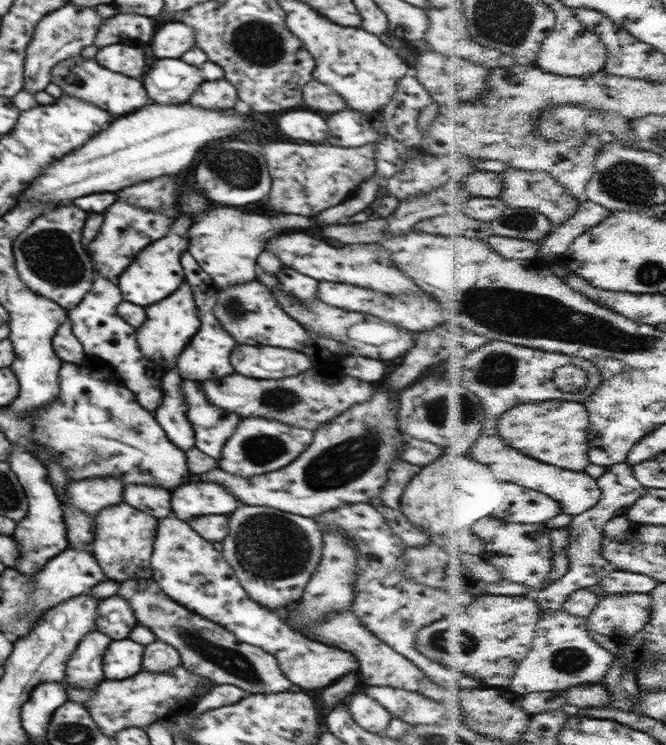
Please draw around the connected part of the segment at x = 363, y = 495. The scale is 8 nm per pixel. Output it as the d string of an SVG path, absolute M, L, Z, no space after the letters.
M375 392L370 398L368 404L354 406L358 408L358 414L352 416L338 416L334 422L328 422L322 426L322 430L315 430L312 444L298 455L298 458L276 470L274 474L260 474L254 478L238 478L232 476L224 470L212 470L200 476L204 482L220 482L226 484L228 490L236 496L242 498L244 504L250 506L268 506L268 508L280 508L282 512L298 514L298 516L316 517L316 514L334 510L342 504L368 503L372 498L376 498L379 490L383 488L387 481L387 472L390 468L390 460L396 456L397 446L402 443L402 438L407 438L404 433L400 434L396 430L396 414L398 408L395 408L396 402L399 404L399 392Z

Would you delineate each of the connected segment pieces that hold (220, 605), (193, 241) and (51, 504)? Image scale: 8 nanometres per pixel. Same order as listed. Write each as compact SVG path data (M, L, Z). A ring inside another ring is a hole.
M178 518L158 520L158 532L153 542L151 556L152 574L160 588L178 604L233 632L240 642L257 646L276 654L284 676L302 688L316 690L336 682L336 678L358 670L358 660L350 652L332 648L308 636L296 634L270 609L247 595L235 577L234 569L224 555L214 549L211 542L198 536L186 522Z
M214 204L218 208L212 208L204 214L200 214L194 224L188 230L188 252L196 258L197 263L202 267L204 272L207 272L214 280L214 283L219 289L230 288L236 284L244 284L244 282L252 282L256 279L257 274L257 258L264 251L266 240L274 234L280 234L282 230L302 230L302 228L318 228L320 224L316 222L316 218L308 218L308 216L296 216L296 214L284 214L284 216L260 216L260 214L244 214L240 210L234 208L220 208L219 204Z
M14 446L8 464L24 487L27 497L27 515L17 522L13 534L19 546L19 557L13 569L20 574L36 574L51 558L58 556L69 546L62 502L56 496L55 488L49 481L49 470L35 455L22 452L22 448Z

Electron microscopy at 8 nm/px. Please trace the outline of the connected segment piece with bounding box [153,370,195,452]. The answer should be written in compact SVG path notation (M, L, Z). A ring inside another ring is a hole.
M166 372L162 378L162 390L164 390L164 402L153 414L162 426L167 437L180 450L186 452L195 446L195 432L192 424L186 420L186 403L184 394L180 392L182 378L176 372Z

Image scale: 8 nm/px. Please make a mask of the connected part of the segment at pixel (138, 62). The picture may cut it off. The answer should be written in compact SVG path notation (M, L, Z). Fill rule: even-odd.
M124 44L104 46L100 52L97 52L96 60L100 66L104 66L108 70L116 70L120 74L128 74L130 78L142 76L144 68L146 68L146 58L144 58L142 50L124 46Z

